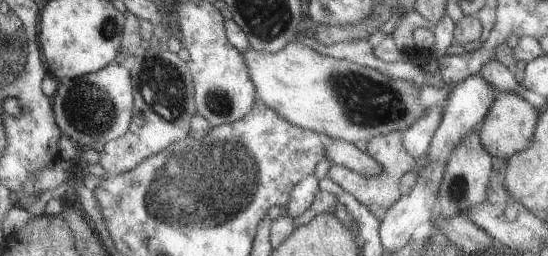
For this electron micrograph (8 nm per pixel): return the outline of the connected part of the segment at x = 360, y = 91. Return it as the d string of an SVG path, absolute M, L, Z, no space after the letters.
M290 40L282 49L279 49L274 53L259 52L252 48L246 48L241 53L241 58L245 63L245 68L247 69L247 74L252 80L254 87L256 88L256 102L261 104L266 104L270 109L273 109L280 117L283 117L290 124L301 127L302 129L312 130L324 135L328 138L352 142L353 144L357 141L368 141L373 137L379 135L386 135L394 130L406 130L408 129L416 120L419 120L428 108L424 108L420 105L417 100L417 93L422 88L417 88L413 85L411 81L402 81L397 79L392 79L391 77L385 76L382 72L375 70L374 68L369 68L368 66L361 66L356 62L350 61L346 58L333 58L320 52L317 52L313 48L302 44L298 40Z

